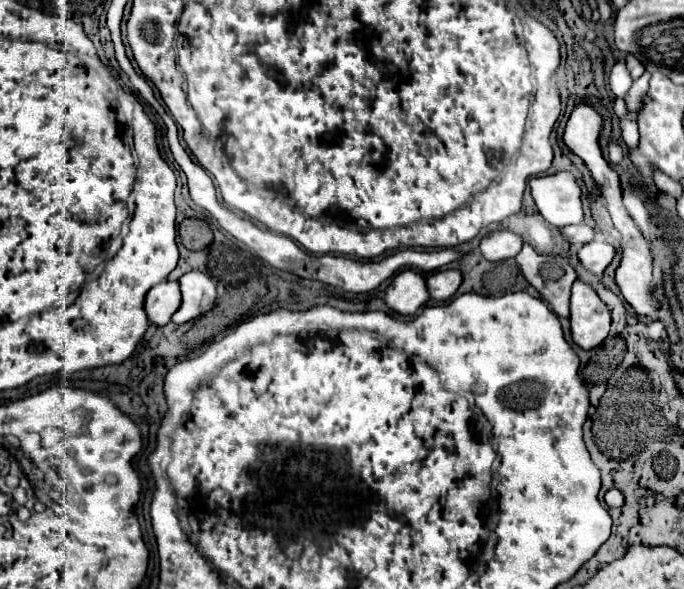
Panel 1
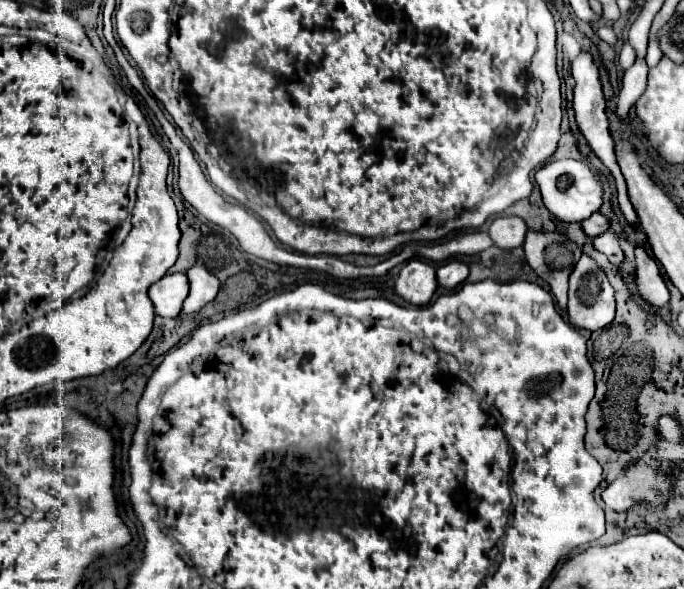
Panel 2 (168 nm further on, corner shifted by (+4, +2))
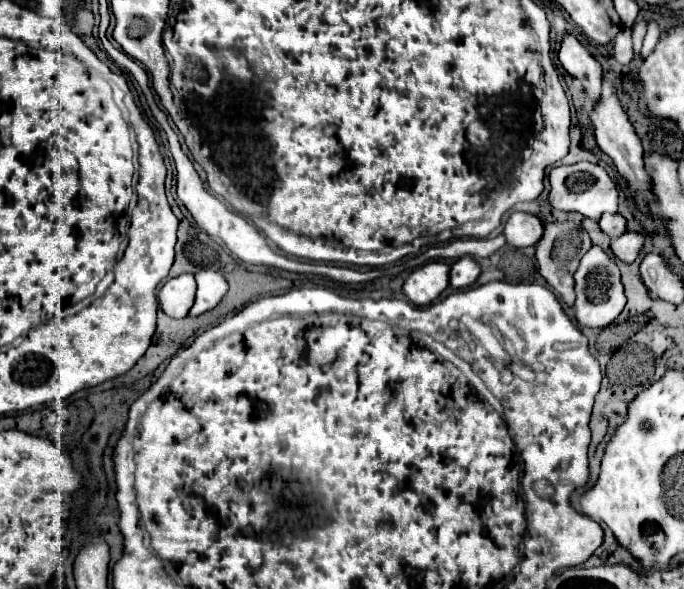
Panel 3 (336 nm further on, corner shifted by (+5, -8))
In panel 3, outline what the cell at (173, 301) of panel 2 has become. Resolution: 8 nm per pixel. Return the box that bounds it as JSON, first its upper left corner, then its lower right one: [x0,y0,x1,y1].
[158,274,196,318]

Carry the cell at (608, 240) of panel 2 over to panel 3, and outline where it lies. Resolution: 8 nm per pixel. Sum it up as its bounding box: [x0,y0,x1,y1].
[610,232,644,264]

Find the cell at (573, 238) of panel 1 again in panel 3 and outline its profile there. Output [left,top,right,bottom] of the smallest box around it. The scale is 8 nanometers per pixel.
[598,214,626,238]

